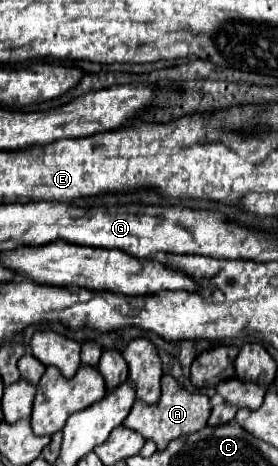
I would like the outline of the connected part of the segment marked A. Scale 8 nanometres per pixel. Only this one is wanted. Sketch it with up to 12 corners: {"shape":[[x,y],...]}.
{"shape":[[163,375],[157,403],[137,399],[125,427],[157,449],[203,429],[211,403]]}

